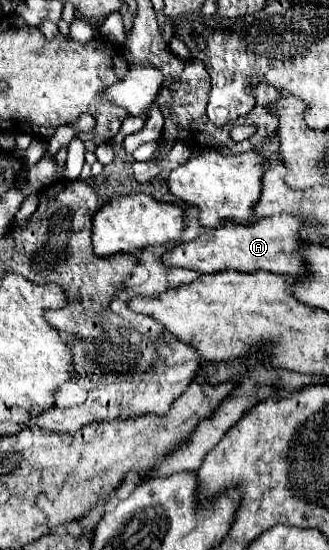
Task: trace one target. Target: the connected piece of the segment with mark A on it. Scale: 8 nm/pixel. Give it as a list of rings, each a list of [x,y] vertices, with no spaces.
[[[281,213],[275,217],[265,217],[249,225],[241,225],[235,221],[223,221],[221,227],[213,231],[203,231],[193,241],[175,245],[173,249],[165,251],[161,261],[169,267],[185,267],[197,273],[215,273],[223,269],[235,269],[243,273],[251,273],[255,269],[265,269],[277,275],[301,275],[301,243],[297,239],[297,231],[303,227],[301,219],[293,215]]]

